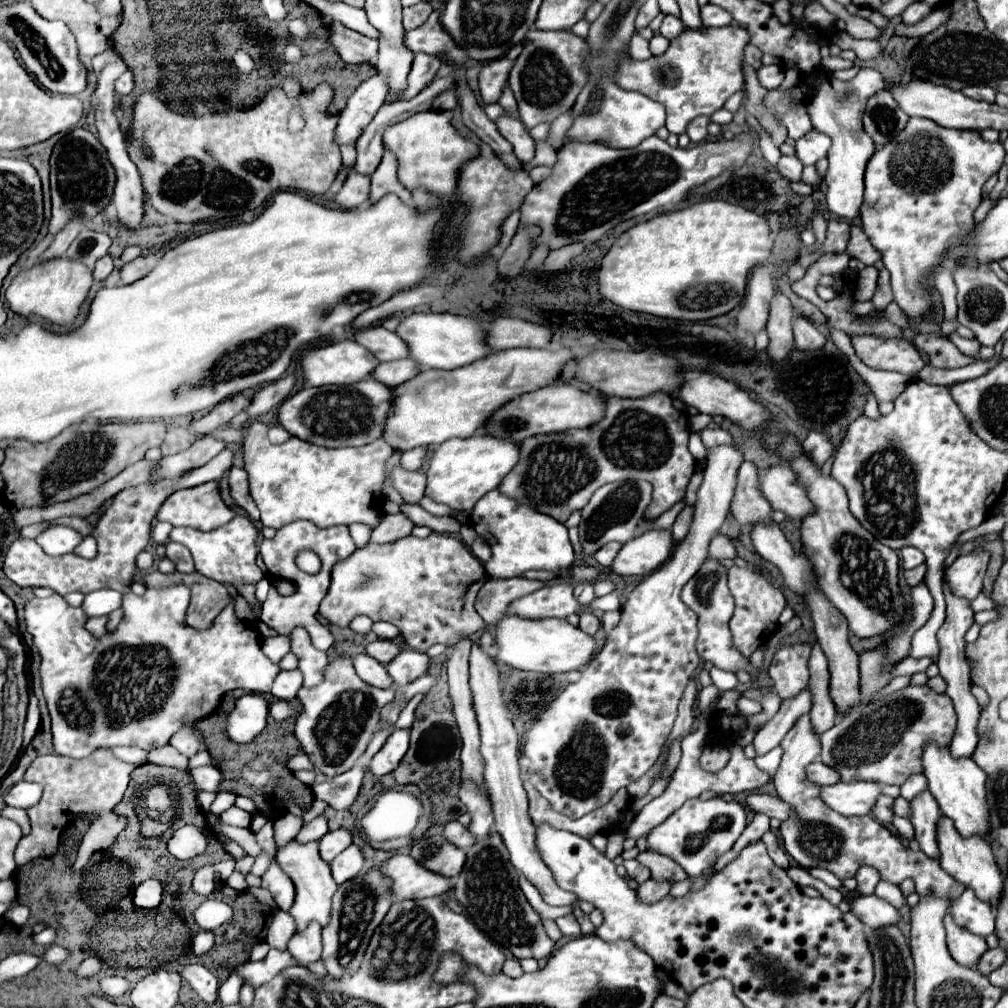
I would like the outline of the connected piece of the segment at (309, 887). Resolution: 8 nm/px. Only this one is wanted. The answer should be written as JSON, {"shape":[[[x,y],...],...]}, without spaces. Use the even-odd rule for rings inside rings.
{"shape":[[[293,840],[285,848],[277,850],[277,860],[279,860],[279,866],[287,872],[287,876],[291,876],[295,890],[297,890],[295,904],[289,910],[297,922],[297,930],[299,932],[305,930],[309,922],[319,922],[321,928],[325,928],[329,924],[329,918],[331,918],[331,898],[337,892],[337,884],[331,876],[329,864],[323,864],[323,860],[319,856],[317,842],[295,844],[295,840]]]}

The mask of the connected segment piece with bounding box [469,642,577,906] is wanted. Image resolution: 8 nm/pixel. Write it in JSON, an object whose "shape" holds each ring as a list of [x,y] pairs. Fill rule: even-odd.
{"shape":[[[475,642],[469,656],[469,686],[473,692],[473,708],[477,714],[477,722],[481,728],[481,756],[485,760],[485,780],[487,788],[491,788],[491,802],[493,802],[493,816],[495,816],[495,830],[501,834],[509,854],[511,864],[541,892],[543,900],[551,906],[569,906],[577,898],[571,892],[559,888],[555,878],[551,876],[549,868],[539,860],[539,852],[535,852],[535,836],[531,836],[531,820],[527,812],[527,794],[519,778],[519,738],[509,720],[509,710],[501,700],[501,686],[499,686],[499,666],[493,656],[483,652],[483,648]]]}

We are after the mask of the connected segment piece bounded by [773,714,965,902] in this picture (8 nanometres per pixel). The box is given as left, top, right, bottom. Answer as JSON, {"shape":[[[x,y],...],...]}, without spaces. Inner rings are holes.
{"shape":[[[809,714],[799,716],[799,720],[793,724],[793,728],[785,734],[783,742],[783,758],[781,766],[773,778],[777,794],[781,800],[791,804],[795,808],[795,816],[791,820],[785,820],[779,828],[783,836],[785,850],[791,854],[791,858],[803,866],[803,868],[827,868],[831,870],[839,880],[853,878],[855,872],[861,866],[871,866],[879,872],[879,876],[895,886],[899,886],[903,880],[911,878],[915,882],[919,896],[937,896],[947,898],[949,902],[957,900],[965,886],[957,880],[953,880],[943,868],[939,866],[939,860],[925,856],[921,850],[911,850],[897,834],[891,834],[883,824],[879,824],[871,816],[841,816],[839,812],[827,808],[819,800],[821,786],[809,782],[805,778],[805,766],[809,766],[821,752],[819,736],[811,728]]]}

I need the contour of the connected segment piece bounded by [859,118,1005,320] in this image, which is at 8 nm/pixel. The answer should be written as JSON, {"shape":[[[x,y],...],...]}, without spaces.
{"shape":[[[909,118],[899,138],[879,148],[865,170],[865,200],[861,226],[883,254],[891,272],[895,302],[911,320],[933,310],[933,278],[947,260],[947,252],[971,228],[973,212],[981,202],[981,188],[1003,166],[1001,142],[985,142],[977,132],[959,132],[933,124],[927,118]]]}

